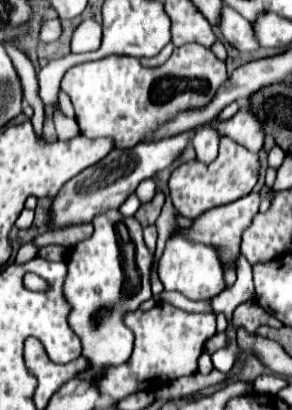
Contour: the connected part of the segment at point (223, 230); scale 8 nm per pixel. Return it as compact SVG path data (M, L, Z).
M252 191L250 195L238 199L238 203L226 203L222 207L212 207L210 211L206 211L206 215L198 215L198 219L192 219L192 227L176 229L174 235L182 235L182 237L190 239L192 243L206 243L206 245L218 247L222 267L234 267L236 259L240 255L242 231L246 231L246 227L252 223L254 215L258 213L258 205L260 205L260 197L256 191Z

